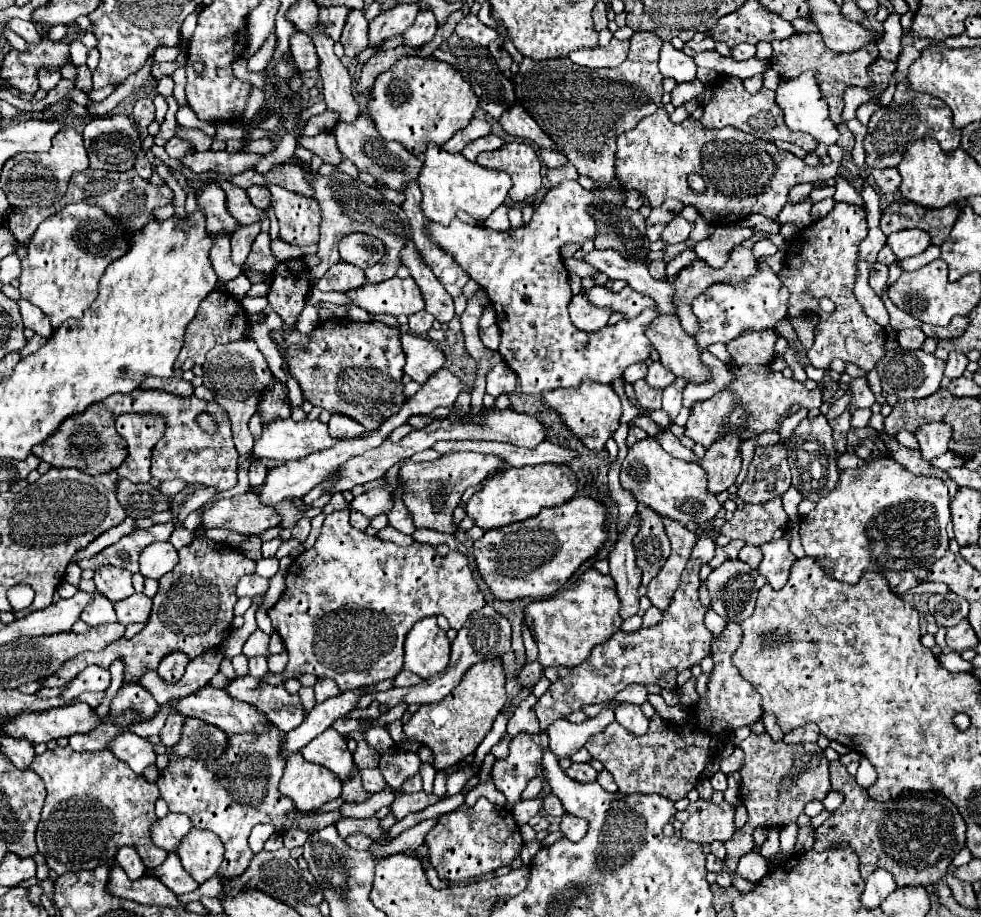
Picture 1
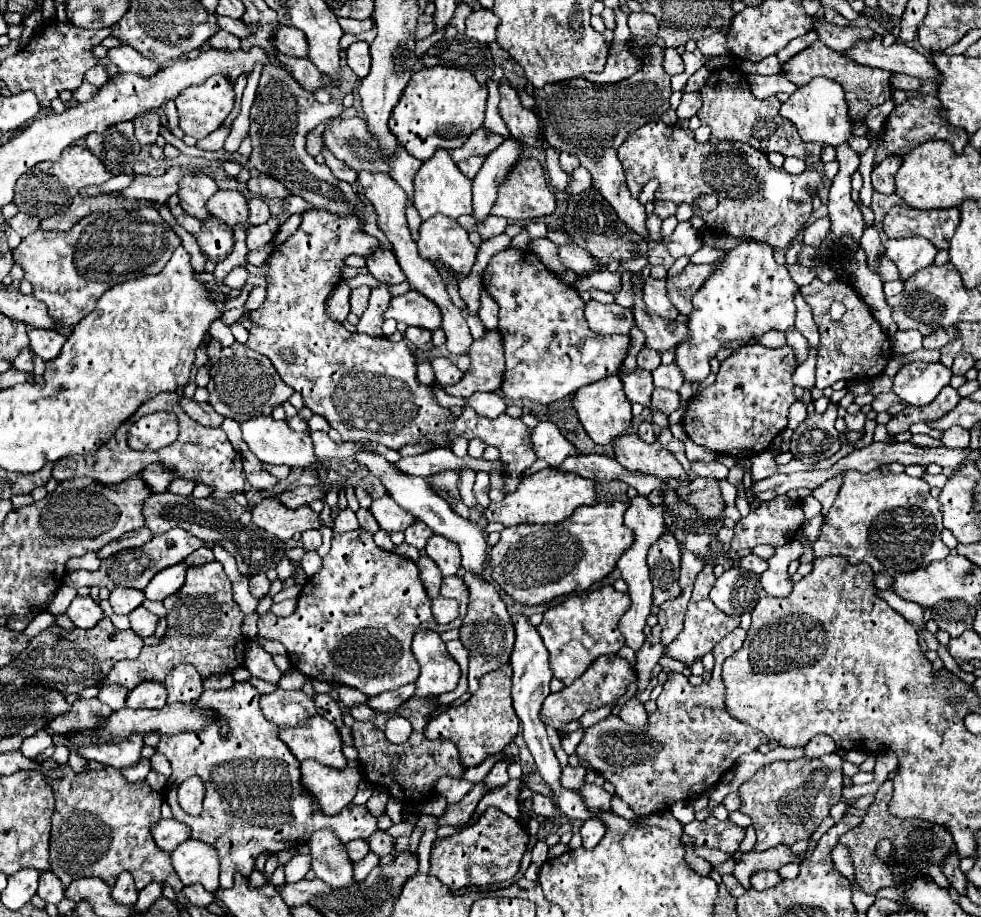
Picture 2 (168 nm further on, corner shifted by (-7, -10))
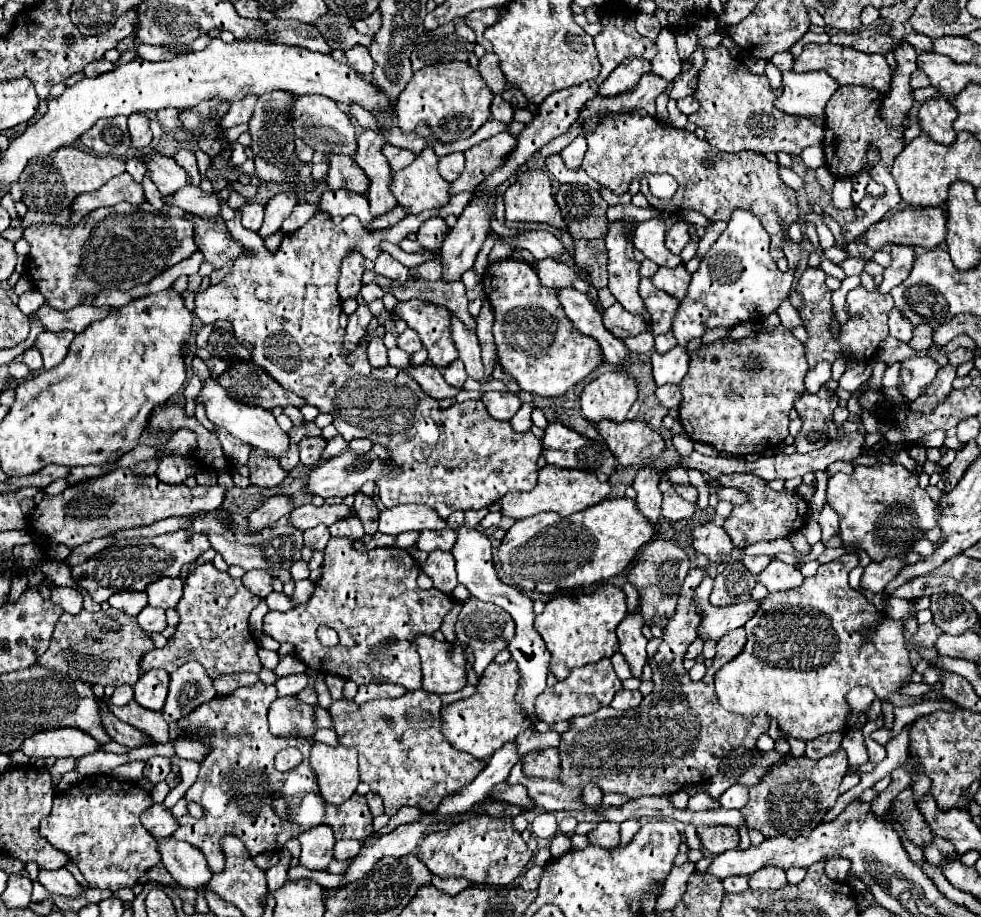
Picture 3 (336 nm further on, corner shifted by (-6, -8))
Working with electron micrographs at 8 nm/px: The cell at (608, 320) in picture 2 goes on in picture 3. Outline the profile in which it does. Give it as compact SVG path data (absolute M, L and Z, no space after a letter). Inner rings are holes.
M614 303L610 309L604 309L602 311L602 321L608 327L608 331L612 331L620 339L634 337L634 335L646 331L644 319L638 317L638 315L628 313L620 303Z

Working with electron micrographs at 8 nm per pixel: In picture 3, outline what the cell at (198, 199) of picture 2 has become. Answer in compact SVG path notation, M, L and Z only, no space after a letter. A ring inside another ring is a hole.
M144 153L142 159L148 165L148 171L152 175L152 181L156 183L156 187L160 189L160 193L164 197L180 191L184 185L188 185L188 173L176 165L176 161L172 157L164 157L164 155L148 155Z

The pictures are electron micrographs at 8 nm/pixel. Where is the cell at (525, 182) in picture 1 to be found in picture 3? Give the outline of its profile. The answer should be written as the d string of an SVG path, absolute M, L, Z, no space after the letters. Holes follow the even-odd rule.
M528 169L504 191L506 221L538 221L566 229L552 195L550 177L542 169Z

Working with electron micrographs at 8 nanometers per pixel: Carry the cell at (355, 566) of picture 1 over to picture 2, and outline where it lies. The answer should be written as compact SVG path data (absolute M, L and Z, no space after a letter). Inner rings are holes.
M365 529L333 535L331 551L323 557L323 561L325 563L321 571L303 585L299 593L299 605L293 615L277 617L267 611L259 617L259 635L281 641L287 649L291 665L311 679L349 685L369 697L389 689L399 689L401 685L415 683L415 679L419 677L419 663L411 653L413 635L421 629L443 633L461 627L469 601L467 585L457 575L443 579L441 597L453 597L459 603L459 617L449 625L439 625L431 613L431 599L427 597L425 587L419 579L419 569L415 561L401 557L393 551L379 549L371 533L367 533Z

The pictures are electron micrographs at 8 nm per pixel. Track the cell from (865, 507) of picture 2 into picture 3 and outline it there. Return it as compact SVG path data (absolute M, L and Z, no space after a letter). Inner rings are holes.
M878 463L874 467L858 465L852 475L836 473L828 481L826 499L830 507L840 517L840 539L846 551L864 551L872 561L882 561L884 557L904 557L912 551L914 543L924 539L924 535L936 527L936 517L940 517L940 505L934 503L928 493L918 485L918 477L898 463Z

